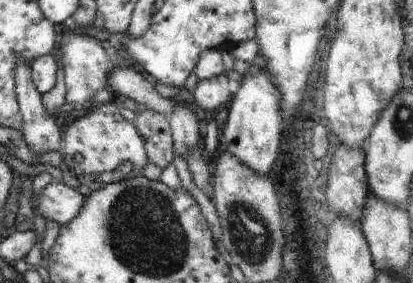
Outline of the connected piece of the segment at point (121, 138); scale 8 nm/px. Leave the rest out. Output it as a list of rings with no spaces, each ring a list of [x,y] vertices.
[[[102,105],[94,110],[88,111],[85,115],[71,122],[67,126],[67,130],[65,130],[64,146],[65,162],[69,168],[68,170],[79,180],[85,191],[99,184],[104,185],[124,179],[125,176],[120,171],[119,165],[125,160],[132,164],[133,173],[131,175],[133,177],[135,175],[141,175],[143,165],[149,161],[143,139],[139,136],[135,125],[123,119],[123,116],[119,113],[119,109],[111,108],[108,105]]]

